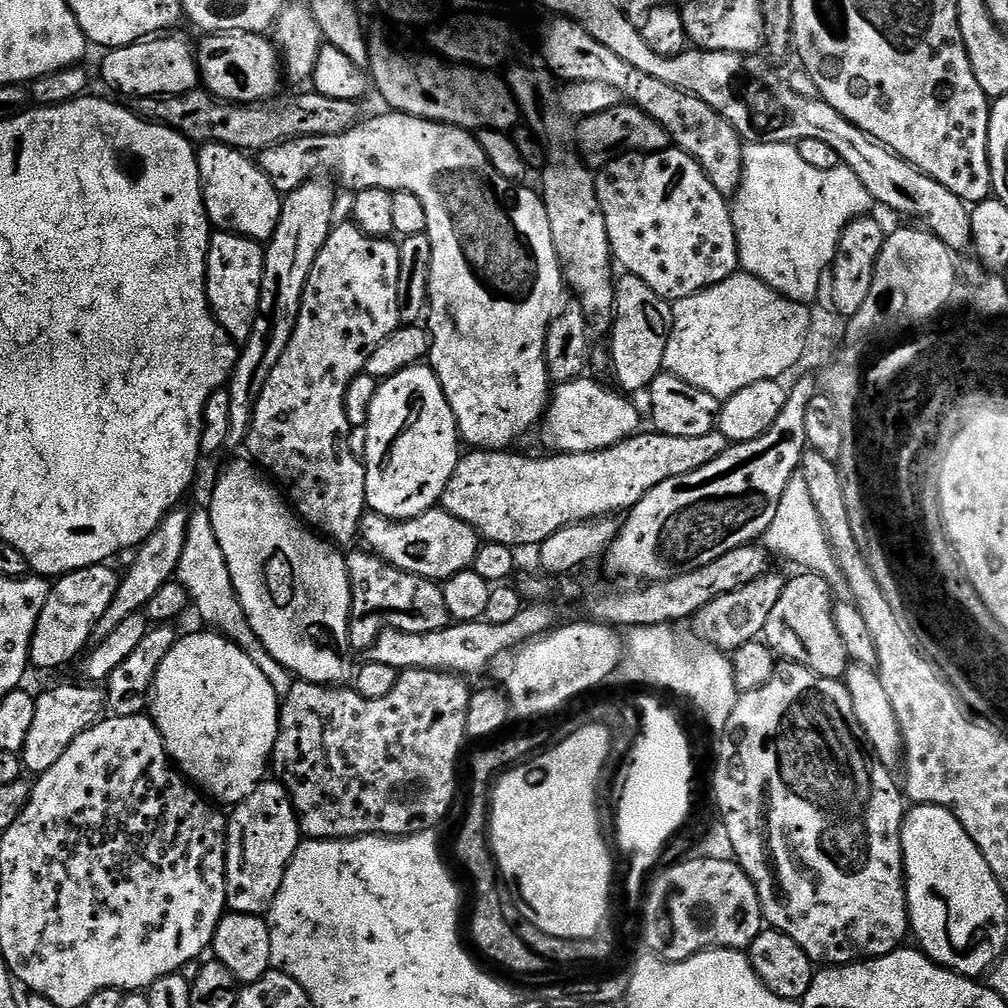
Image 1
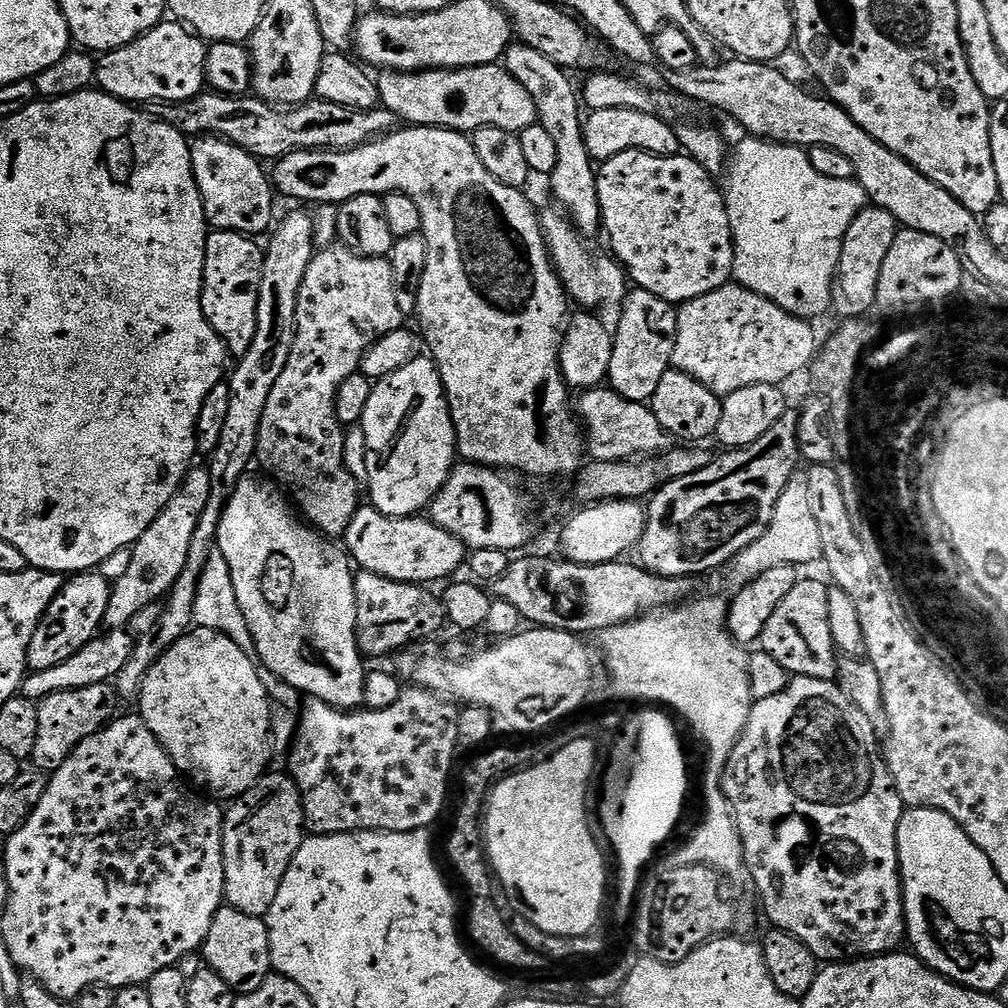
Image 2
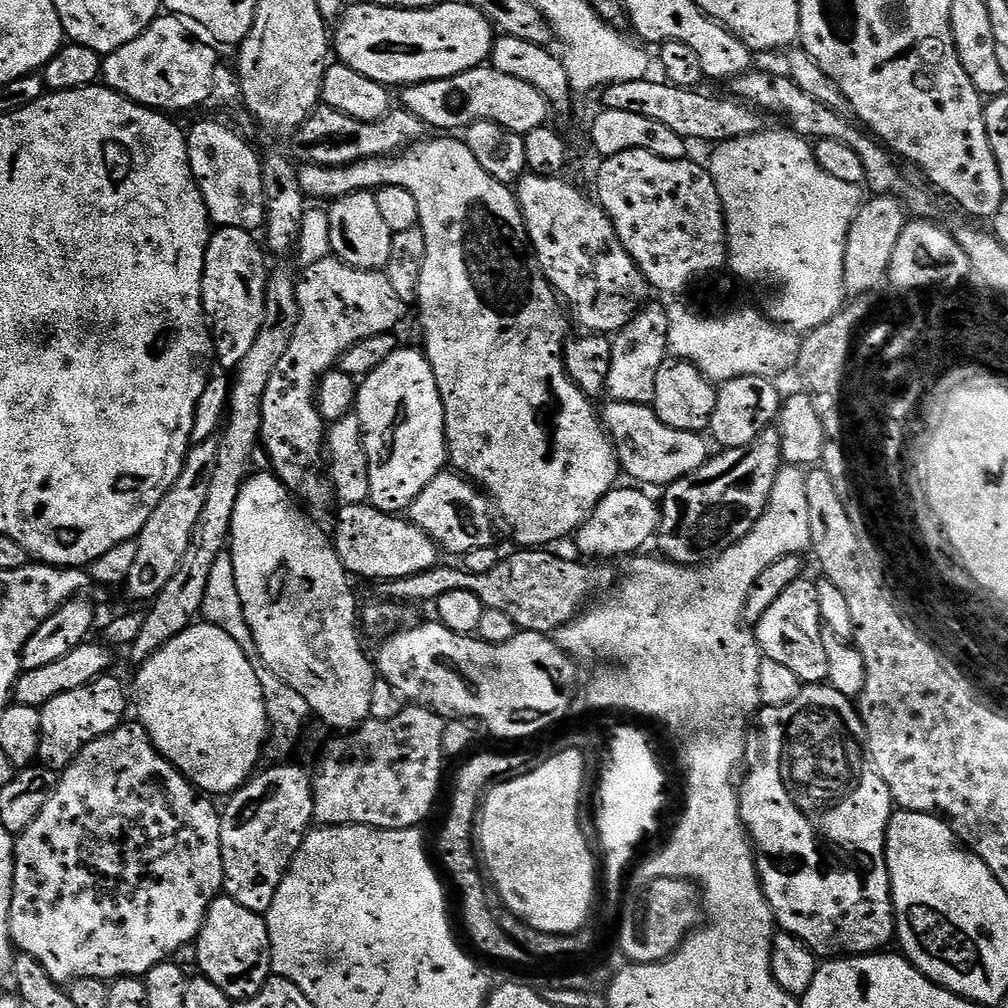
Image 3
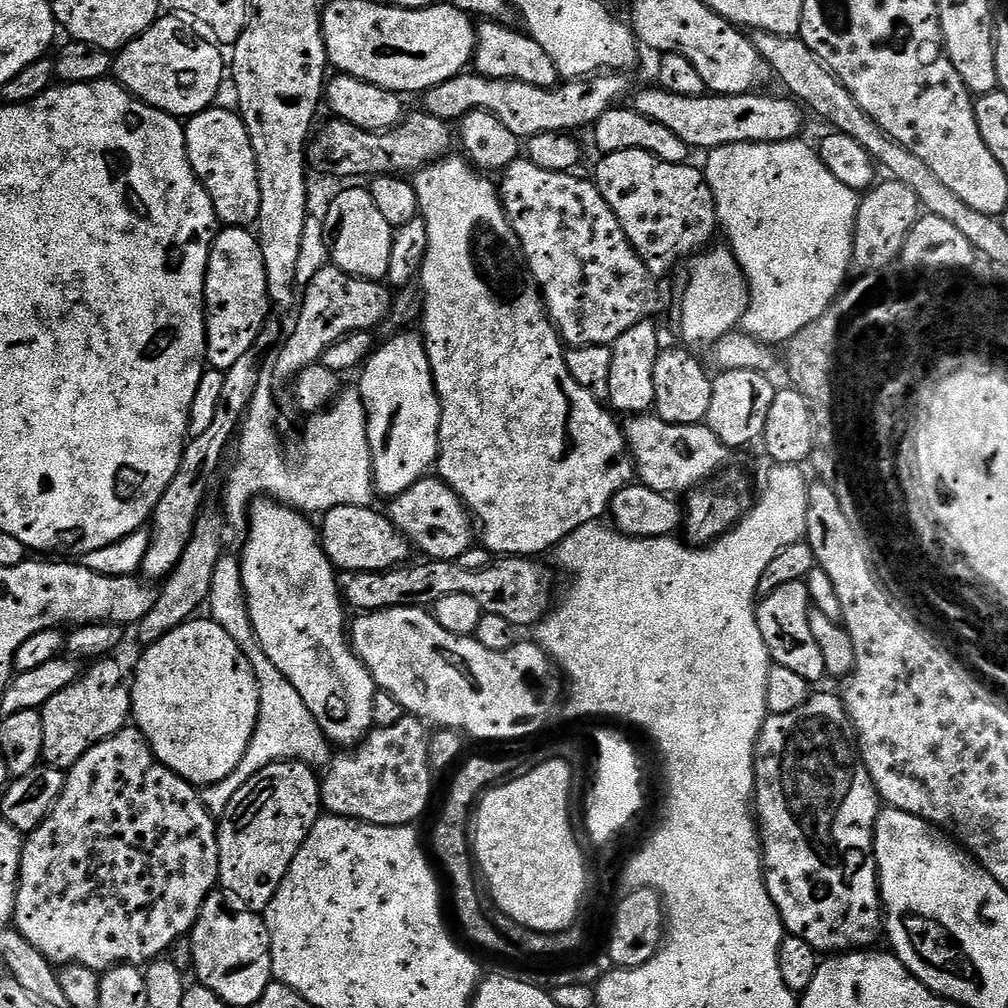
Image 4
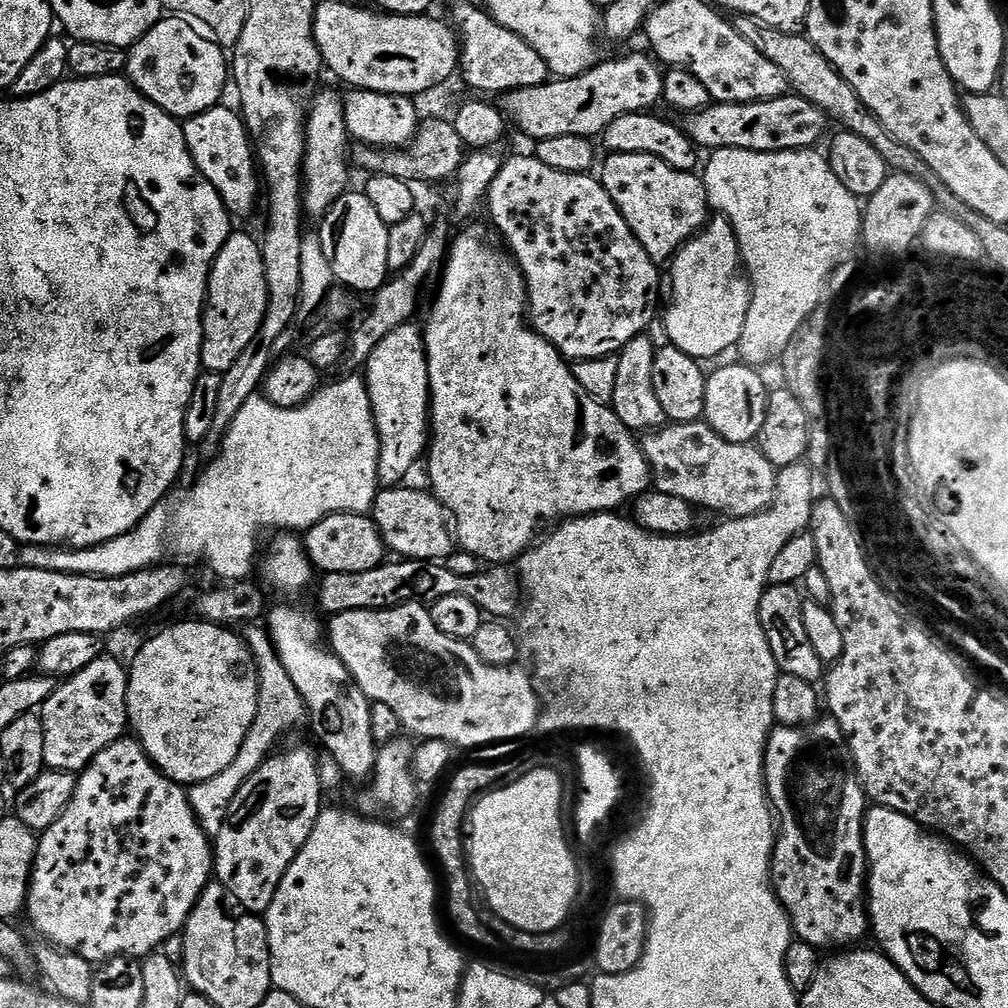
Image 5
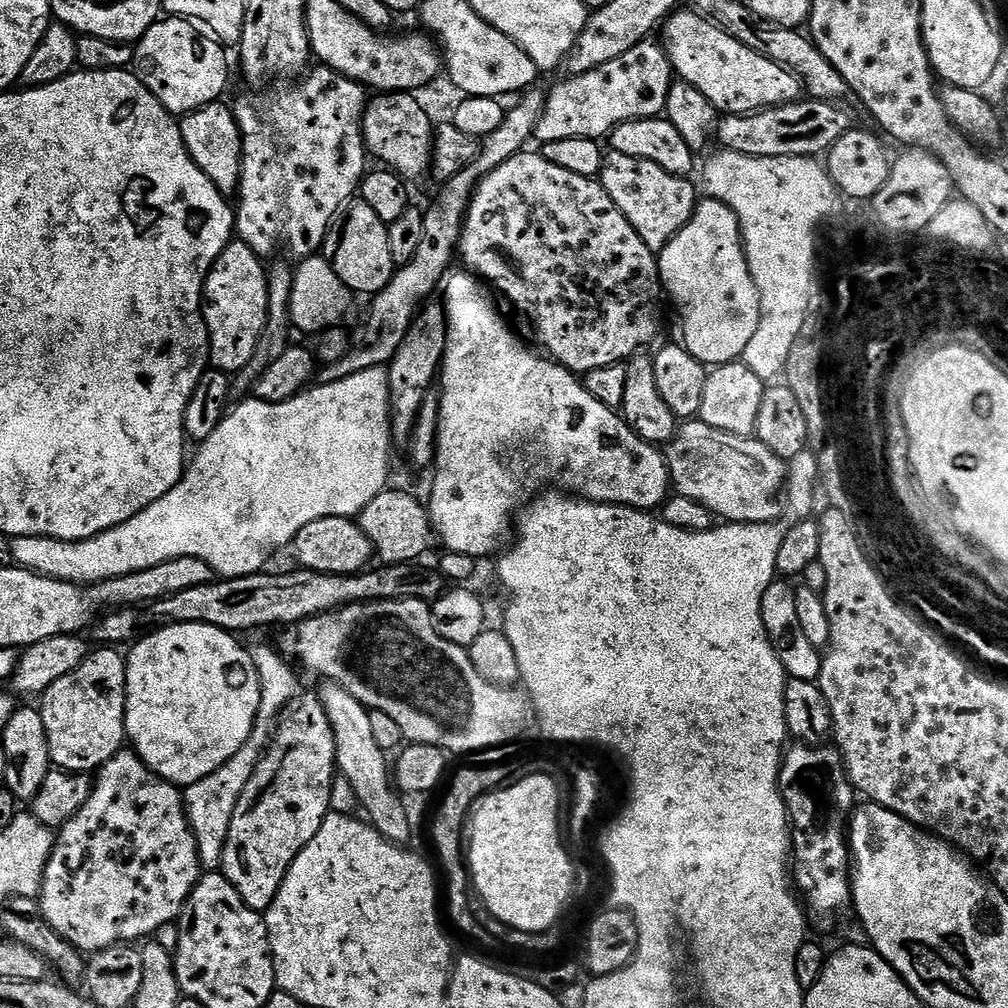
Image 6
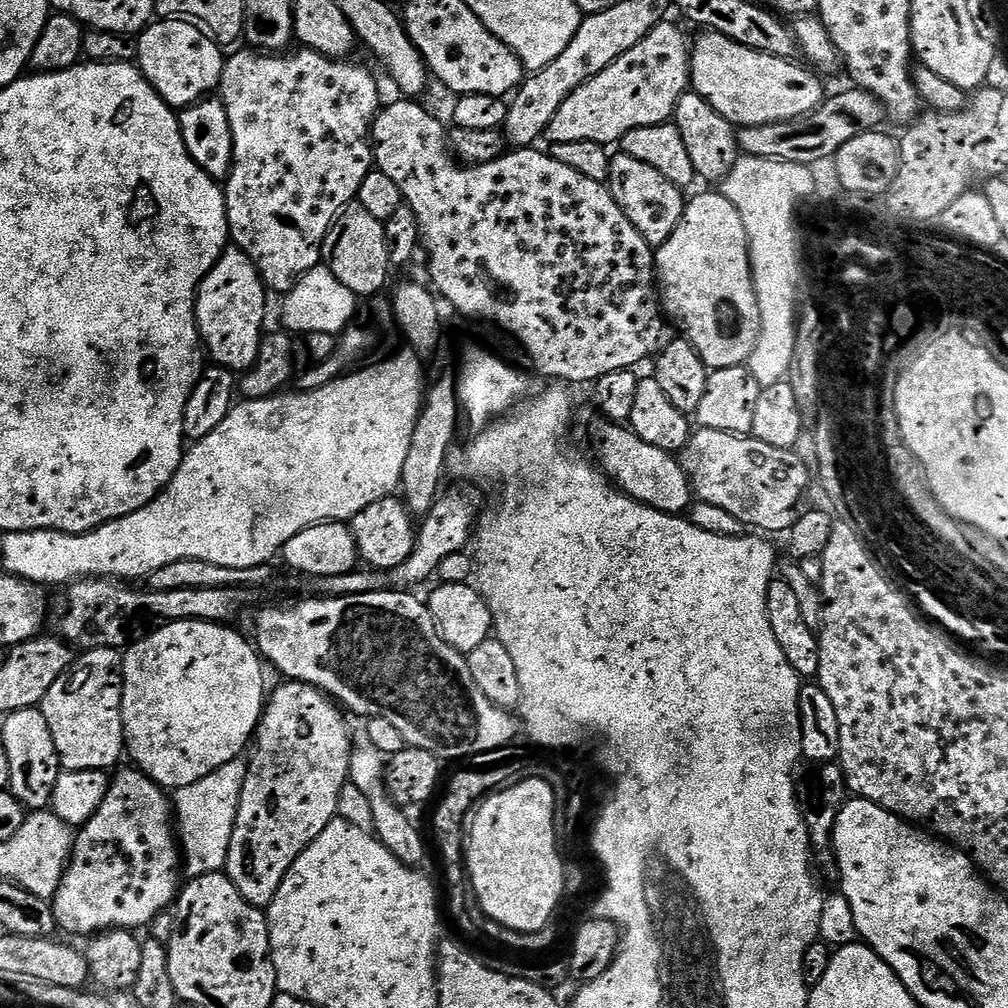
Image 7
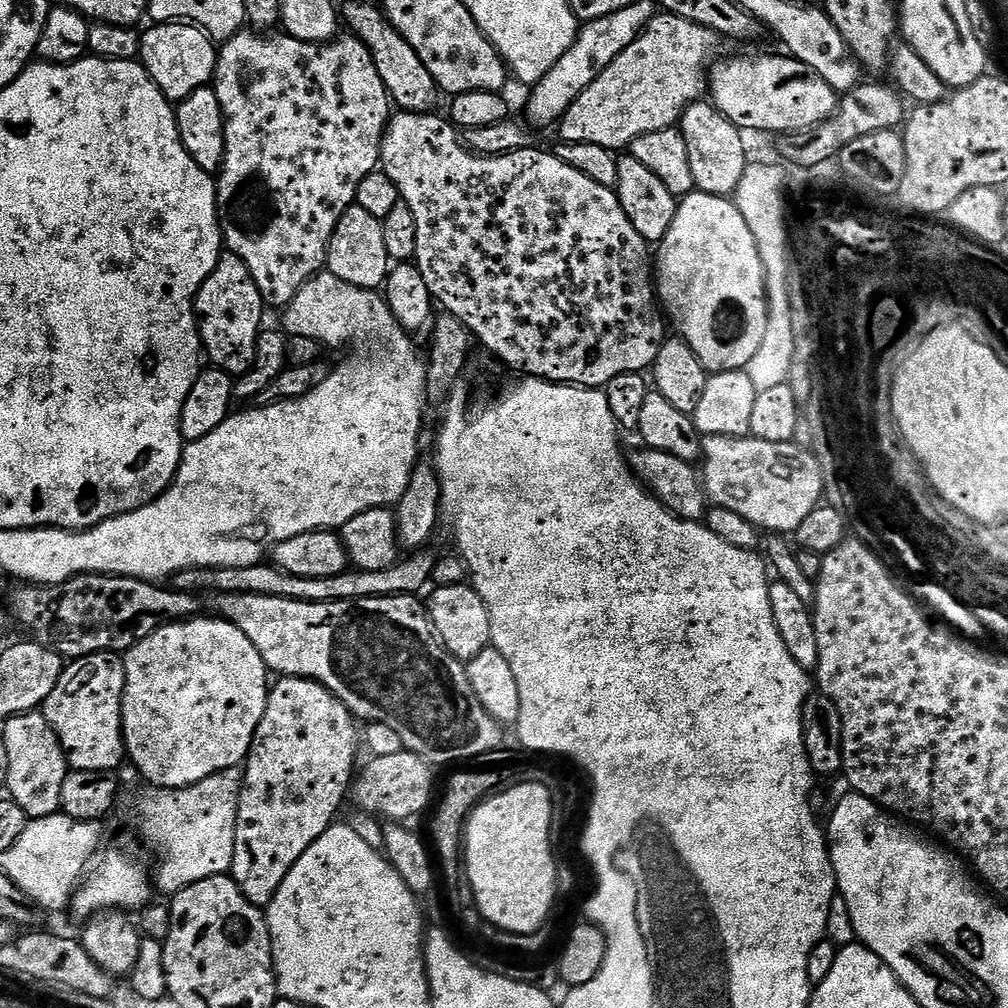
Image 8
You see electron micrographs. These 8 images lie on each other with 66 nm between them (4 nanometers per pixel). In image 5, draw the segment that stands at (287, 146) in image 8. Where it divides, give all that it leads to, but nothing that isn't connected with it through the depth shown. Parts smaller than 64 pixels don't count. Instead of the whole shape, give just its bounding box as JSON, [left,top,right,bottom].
[302,87,350,218]

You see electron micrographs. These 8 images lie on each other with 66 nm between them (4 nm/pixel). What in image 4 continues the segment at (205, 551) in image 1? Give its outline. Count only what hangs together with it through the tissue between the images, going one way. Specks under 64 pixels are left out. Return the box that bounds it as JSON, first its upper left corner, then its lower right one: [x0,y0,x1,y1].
[200,566,334,818]

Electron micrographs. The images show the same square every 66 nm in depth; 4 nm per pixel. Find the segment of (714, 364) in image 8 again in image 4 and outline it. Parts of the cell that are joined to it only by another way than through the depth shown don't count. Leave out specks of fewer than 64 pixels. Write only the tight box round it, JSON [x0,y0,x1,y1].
[680,247,748,346]

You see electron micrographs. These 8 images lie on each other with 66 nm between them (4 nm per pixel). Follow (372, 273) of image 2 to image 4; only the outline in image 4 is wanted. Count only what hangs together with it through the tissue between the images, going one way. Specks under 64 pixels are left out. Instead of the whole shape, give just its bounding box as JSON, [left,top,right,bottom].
[276,266,393,382]

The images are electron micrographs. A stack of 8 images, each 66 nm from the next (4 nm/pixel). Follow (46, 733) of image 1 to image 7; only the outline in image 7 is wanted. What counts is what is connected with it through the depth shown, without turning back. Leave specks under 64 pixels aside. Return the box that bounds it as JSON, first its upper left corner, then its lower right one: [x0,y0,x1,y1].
[38,648,126,771]

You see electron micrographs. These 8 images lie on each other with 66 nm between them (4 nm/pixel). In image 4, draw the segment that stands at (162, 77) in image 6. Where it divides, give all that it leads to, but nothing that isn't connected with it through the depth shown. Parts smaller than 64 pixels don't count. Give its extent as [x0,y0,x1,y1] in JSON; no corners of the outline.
[115,14,226,118]

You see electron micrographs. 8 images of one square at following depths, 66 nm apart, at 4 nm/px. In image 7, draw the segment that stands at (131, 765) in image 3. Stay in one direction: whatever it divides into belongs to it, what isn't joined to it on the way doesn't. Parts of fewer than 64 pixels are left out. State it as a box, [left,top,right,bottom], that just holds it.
[50,767,182,938]

